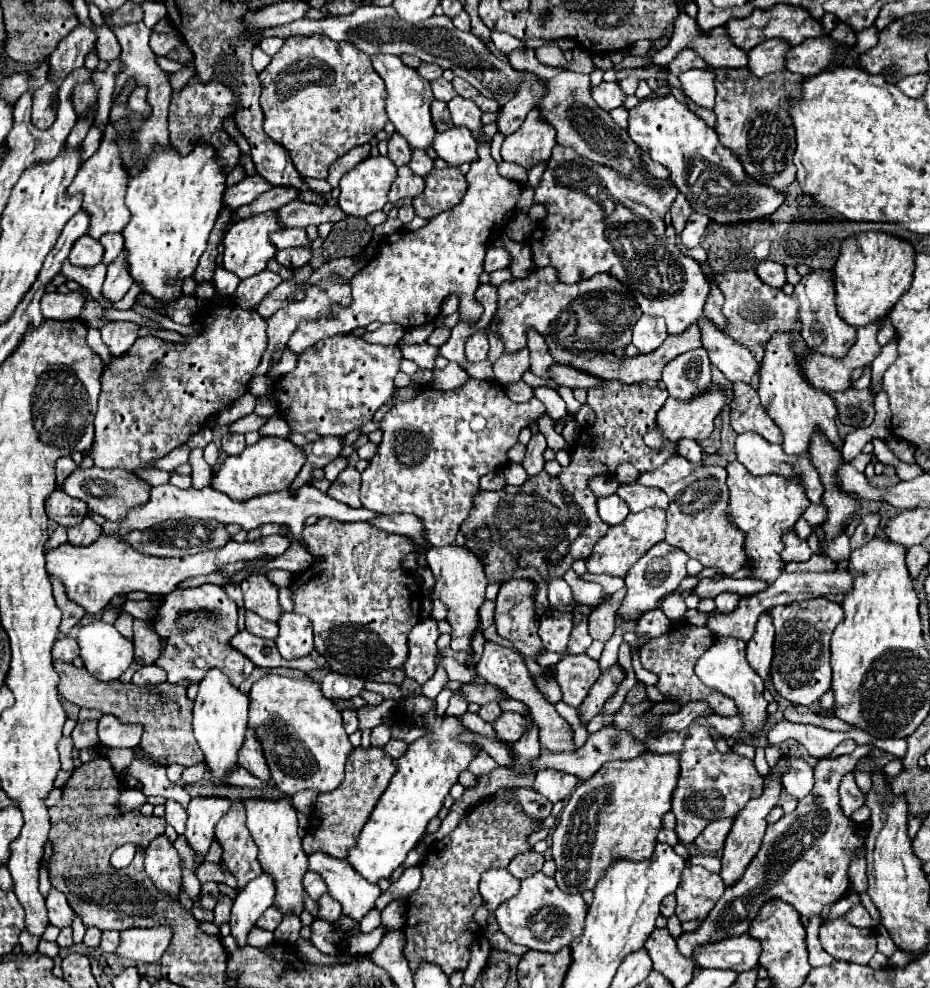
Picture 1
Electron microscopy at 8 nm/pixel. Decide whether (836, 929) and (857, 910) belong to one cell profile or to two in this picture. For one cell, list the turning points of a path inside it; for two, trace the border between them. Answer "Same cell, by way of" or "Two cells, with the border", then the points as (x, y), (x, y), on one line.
Two cells, with the border (844, 916), (853, 926), (856, 926), (857, 928), (874, 929)

